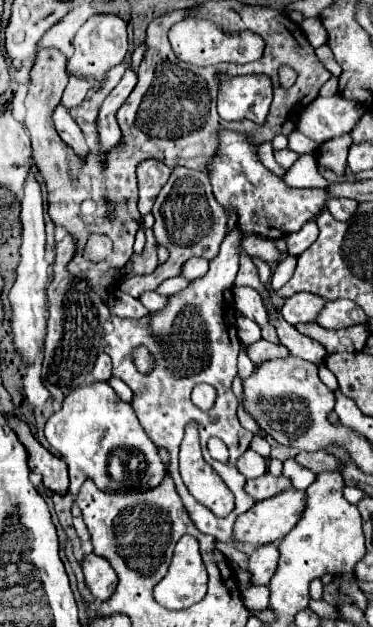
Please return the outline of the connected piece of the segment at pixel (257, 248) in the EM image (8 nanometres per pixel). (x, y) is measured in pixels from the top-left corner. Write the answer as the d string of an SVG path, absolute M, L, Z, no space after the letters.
M258 235L248 237L248 239L244 241L244 249L246 249L246 253L248 253L250 257L258 255L258 257L262 257L266 263L272 263L272 261L276 261L276 259L282 261L284 257L288 257L288 253L280 255L280 253L276 251L272 239L264 239L264 237L258 237Z

